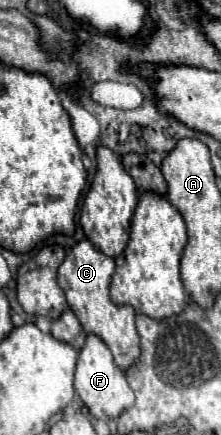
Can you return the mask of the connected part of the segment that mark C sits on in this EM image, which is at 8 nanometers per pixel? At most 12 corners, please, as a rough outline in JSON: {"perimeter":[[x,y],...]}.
{"perimeter":[[89,240],[59,266],[85,332],[127,370],[139,356],[135,310],[109,298],[115,260]]}

